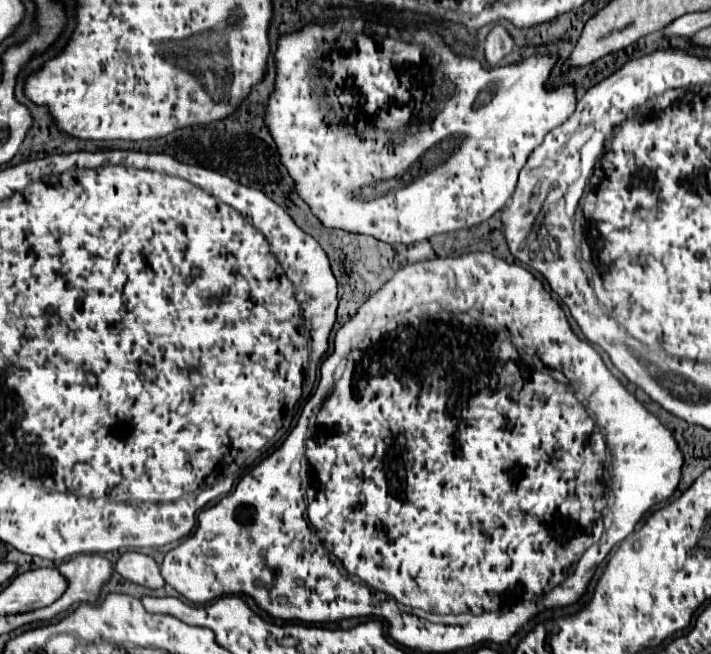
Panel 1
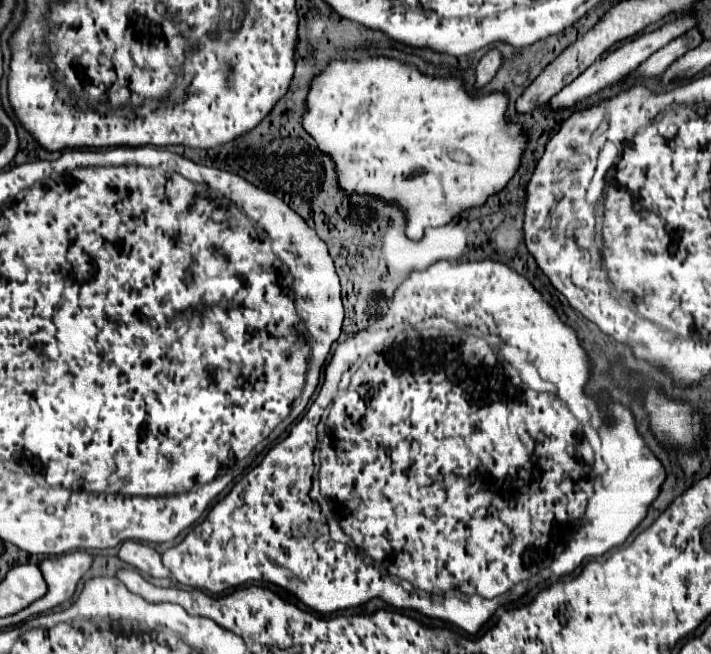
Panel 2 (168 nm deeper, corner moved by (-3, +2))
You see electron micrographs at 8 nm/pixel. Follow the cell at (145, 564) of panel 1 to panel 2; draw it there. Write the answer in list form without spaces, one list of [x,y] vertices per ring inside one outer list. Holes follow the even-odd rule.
[[[124,541],[120,547],[120,559],[150,577],[170,577],[170,571],[162,565],[160,553],[140,541]]]

